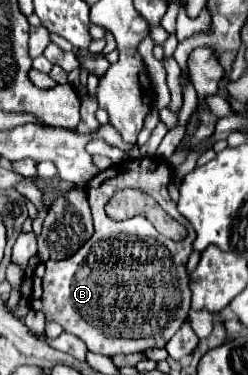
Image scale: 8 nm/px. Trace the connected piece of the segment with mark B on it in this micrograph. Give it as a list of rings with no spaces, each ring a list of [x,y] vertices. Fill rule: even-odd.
[[[144,157],[144,159],[126,159],[122,163],[116,163],[108,167],[106,171],[98,173],[88,183],[88,201],[94,217],[94,235],[84,243],[72,257],[64,261],[46,261],[40,263],[32,277],[32,307],[42,311],[48,321],[56,321],[62,325],[66,333],[76,335],[82,339],[92,353],[100,353],[106,357],[114,357],[118,353],[142,353],[150,347],[164,347],[172,335],[182,327],[182,323],[188,319],[190,311],[190,277],[186,271],[186,261],[192,253],[192,243],[196,239],[194,227],[176,209],[176,203],[172,199],[166,199],[168,193],[168,181],[170,181],[172,169],[170,165],[160,157]],[[126,187],[138,187],[152,196],[158,204],[172,218],[178,219],[188,231],[188,237],[184,241],[172,241],[160,235],[154,225],[144,217],[134,217],[130,221],[112,221],[104,213],[104,205],[112,197],[114,191],[126,189]]]

